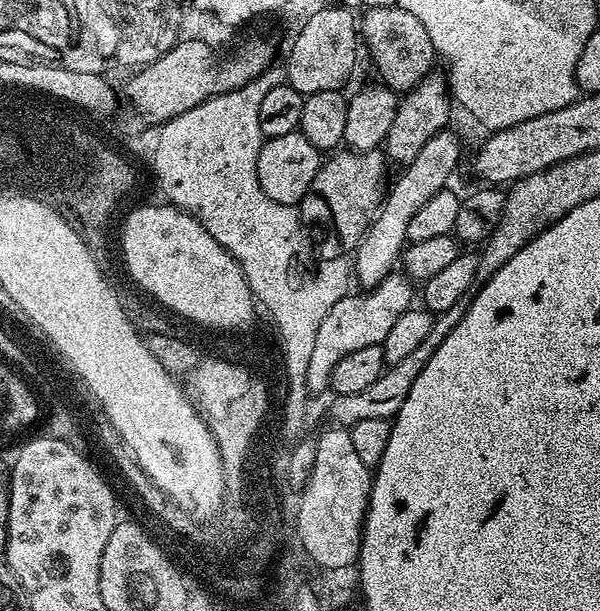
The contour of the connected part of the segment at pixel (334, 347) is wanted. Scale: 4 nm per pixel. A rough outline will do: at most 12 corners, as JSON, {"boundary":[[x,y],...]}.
{"boundary":[[387,275],[322,317],[306,368],[328,391],[342,357],[381,344],[413,306],[413,280]]}

